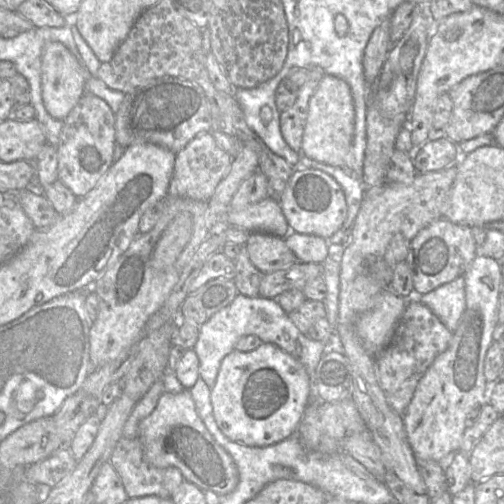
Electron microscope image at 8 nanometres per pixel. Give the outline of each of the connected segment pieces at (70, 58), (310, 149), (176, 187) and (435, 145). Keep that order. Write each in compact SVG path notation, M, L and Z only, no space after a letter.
M49 42L41 58L41 89L45 109L55 119L63 120L85 92L87 73L75 56L60 42Z
M325 74L309 101L302 155L331 166L344 167L349 161L354 126L355 109L350 86L339 77Z
M211 132L201 133L176 153L168 195L208 201L218 184L229 172L231 164L232 157L218 145Z
M437 138L425 143L414 157L418 173L444 170L458 163L456 144L448 138Z

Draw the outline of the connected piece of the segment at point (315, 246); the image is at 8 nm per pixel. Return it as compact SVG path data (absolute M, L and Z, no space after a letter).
M290 232L284 239L299 262L322 264L327 257L328 248L322 237Z

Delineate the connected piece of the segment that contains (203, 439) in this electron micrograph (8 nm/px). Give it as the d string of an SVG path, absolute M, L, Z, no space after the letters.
M184 389L178 394L164 391L154 411L141 422L138 439L144 455L157 468L177 468L186 481L202 491L209 490L218 496L229 494L239 483L238 468L206 428L189 390Z

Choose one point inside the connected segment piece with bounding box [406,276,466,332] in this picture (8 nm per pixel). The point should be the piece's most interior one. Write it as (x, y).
(448, 302)

